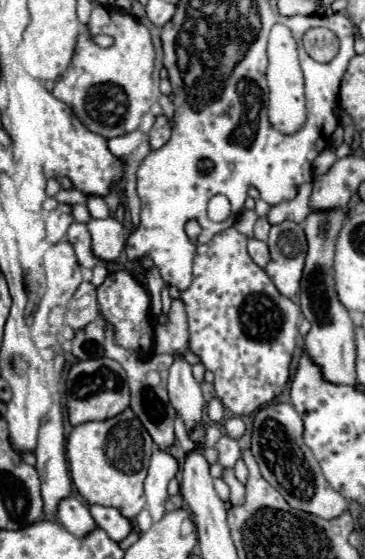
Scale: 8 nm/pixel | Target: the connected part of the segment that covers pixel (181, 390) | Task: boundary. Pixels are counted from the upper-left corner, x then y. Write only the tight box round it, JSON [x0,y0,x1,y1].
[168,355,204,429]

